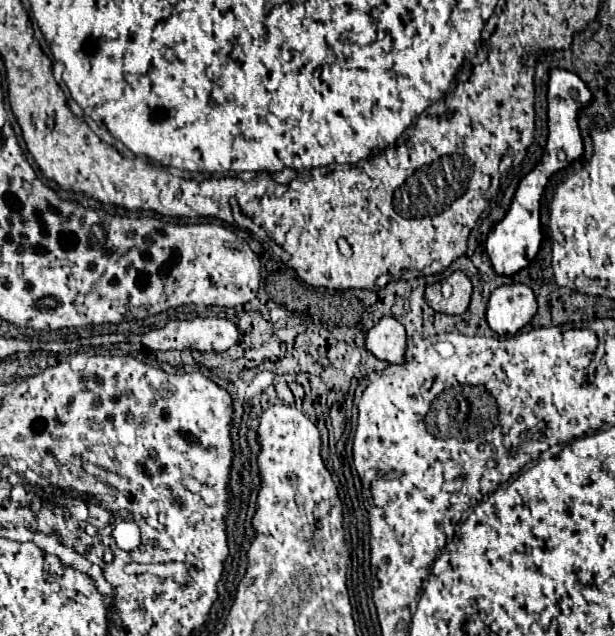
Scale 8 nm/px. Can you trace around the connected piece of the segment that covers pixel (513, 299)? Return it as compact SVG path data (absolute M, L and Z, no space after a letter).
M509 284L491 292L485 320L497 334L517 334L537 312L537 300L529 286Z

